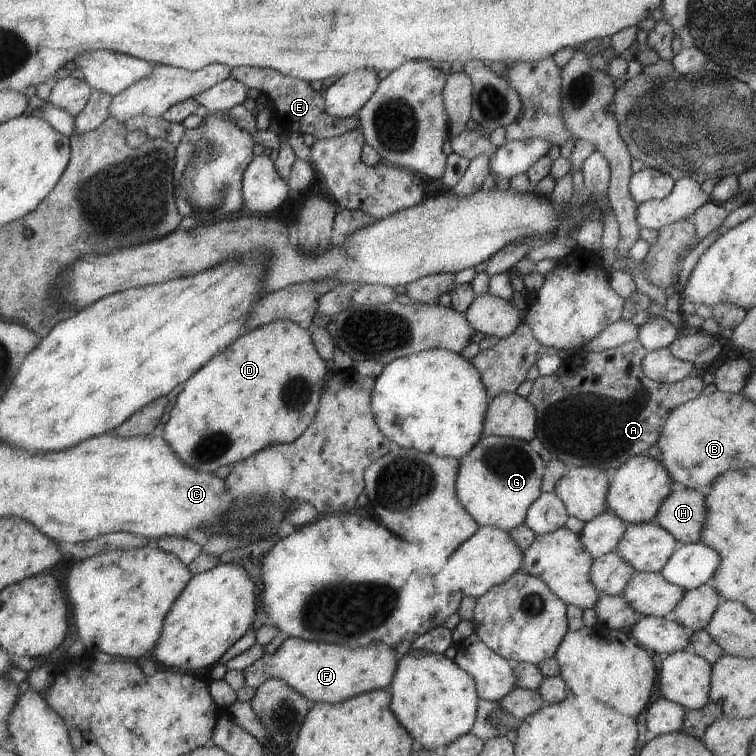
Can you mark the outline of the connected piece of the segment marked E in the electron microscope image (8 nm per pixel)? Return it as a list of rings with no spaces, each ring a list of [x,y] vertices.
[[[252,66],[233,67],[230,78],[242,82],[248,89],[258,89],[262,94],[268,96],[273,101],[275,116],[281,125],[286,128],[285,132],[299,132],[303,136],[311,134],[318,141],[341,136],[348,130],[362,131],[358,113],[347,118],[332,118],[324,110],[322,92],[313,90],[306,80],[281,74],[276,70],[270,70],[270,68],[252,68]]]

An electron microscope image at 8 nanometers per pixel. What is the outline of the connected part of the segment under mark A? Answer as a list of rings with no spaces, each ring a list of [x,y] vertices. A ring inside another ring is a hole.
[[[639,340],[601,352],[576,352],[566,356],[562,366],[550,374],[540,376],[533,382],[532,392],[527,400],[538,412],[536,438],[550,450],[554,460],[562,460],[567,466],[597,467],[614,472],[630,458],[645,455],[659,442],[662,428],[670,414],[678,406],[702,395],[702,378],[687,377],[674,383],[658,383],[651,380],[643,370],[643,360],[648,351]]]

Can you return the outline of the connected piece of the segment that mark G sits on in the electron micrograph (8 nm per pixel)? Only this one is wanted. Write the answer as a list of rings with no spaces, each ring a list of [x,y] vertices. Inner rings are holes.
[[[494,435],[482,440],[459,460],[456,480],[458,500],[478,522],[510,531],[525,524],[527,511],[540,498],[546,463],[529,442]]]

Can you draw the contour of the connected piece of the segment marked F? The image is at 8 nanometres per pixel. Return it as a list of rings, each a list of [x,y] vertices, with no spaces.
[[[288,637],[278,651],[266,652],[243,672],[248,687],[258,689],[266,680],[280,678],[312,703],[337,704],[360,694],[389,690],[398,664],[396,654],[394,648],[380,642],[364,648],[349,648]]]

